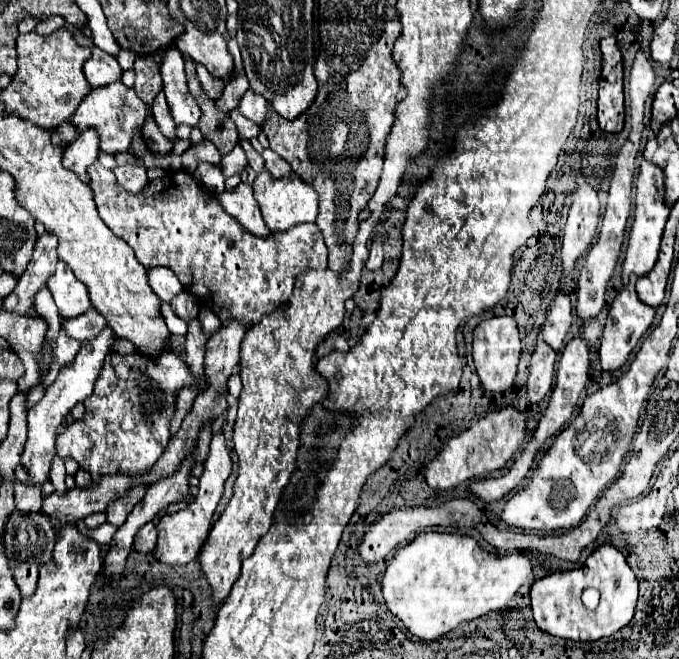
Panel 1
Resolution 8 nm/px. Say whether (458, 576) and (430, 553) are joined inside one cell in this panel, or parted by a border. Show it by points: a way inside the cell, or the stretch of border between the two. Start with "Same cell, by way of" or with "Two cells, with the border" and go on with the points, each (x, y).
Same cell, by way of (443, 566)

